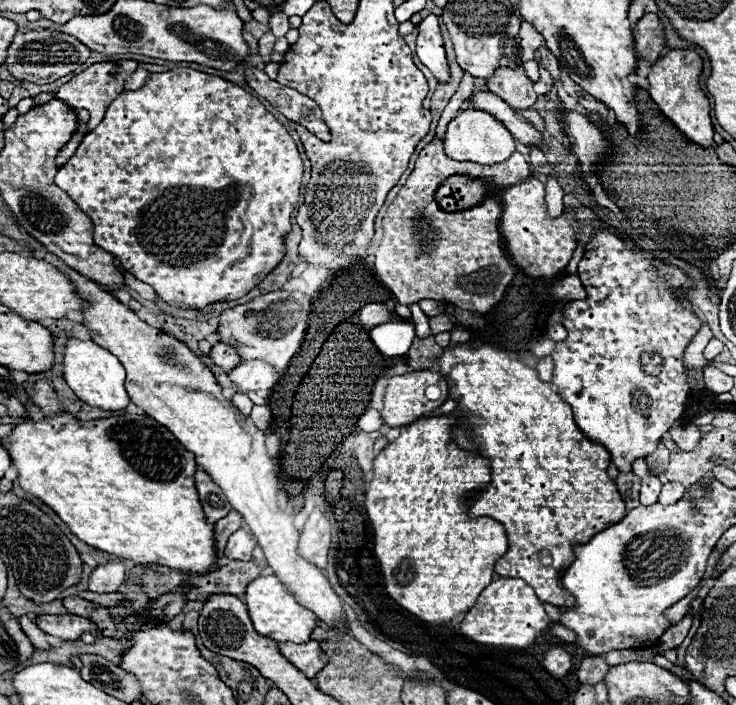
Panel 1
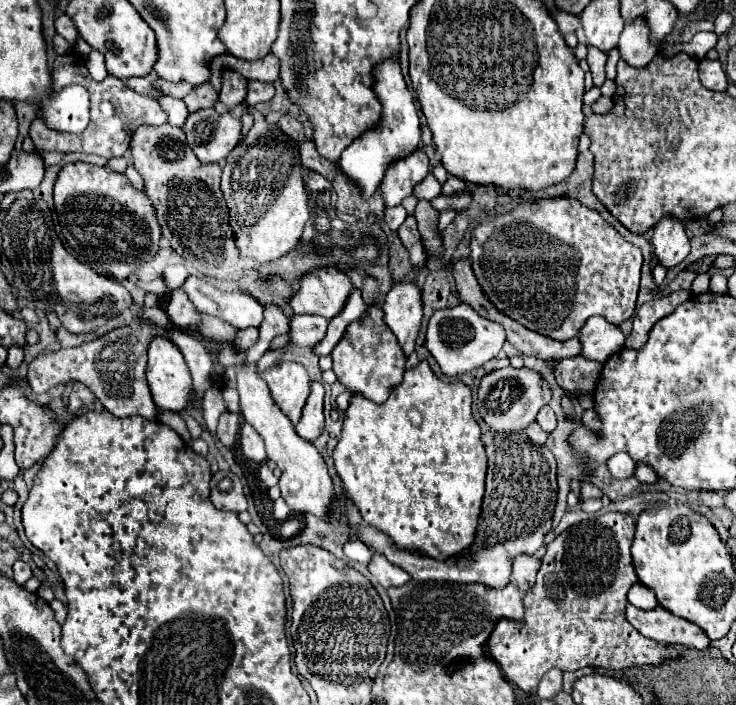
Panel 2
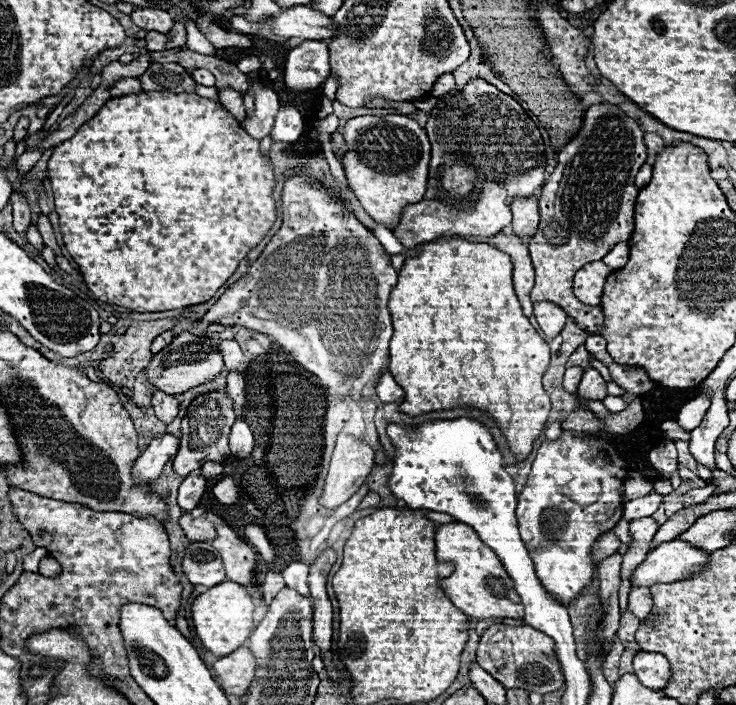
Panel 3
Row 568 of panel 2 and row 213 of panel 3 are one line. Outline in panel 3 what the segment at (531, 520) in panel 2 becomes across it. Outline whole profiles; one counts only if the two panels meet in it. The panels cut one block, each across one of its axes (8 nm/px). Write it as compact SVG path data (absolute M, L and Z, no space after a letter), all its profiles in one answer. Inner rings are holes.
M470 80L462 90L440 98L440 102L430 110L426 132L432 144L428 188L418 204L404 210L402 220L394 230L394 236L406 248L416 248L438 236L494 236L512 220L512 198L532 196L546 180L546 154L540 130L512 96L500 92L486 80Z

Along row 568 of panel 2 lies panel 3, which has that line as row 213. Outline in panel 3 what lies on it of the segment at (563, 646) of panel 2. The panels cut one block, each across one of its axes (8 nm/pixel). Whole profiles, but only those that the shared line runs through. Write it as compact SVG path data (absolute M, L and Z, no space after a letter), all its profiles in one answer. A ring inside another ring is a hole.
M594 104L586 110L584 126L572 142L568 142L558 154L558 166L542 184L540 194L540 224L536 234L528 240L532 264L536 268L536 284L532 288L532 302L554 302L570 318L576 320L578 328L588 334L600 334L604 328L604 316L600 308L576 308L576 296L572 292L572 278L588 262L602 260L620 240L630 240L634 228L634 204L638 188L634 186L634 176L638 168L646 162L648 148L644 144L644 132L638 120L626 116L620 106L614 104Z

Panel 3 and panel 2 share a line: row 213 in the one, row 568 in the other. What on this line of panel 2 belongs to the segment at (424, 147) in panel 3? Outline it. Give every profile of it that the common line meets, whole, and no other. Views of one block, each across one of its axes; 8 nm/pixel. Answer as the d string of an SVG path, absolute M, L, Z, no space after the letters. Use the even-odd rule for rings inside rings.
M374 552L372 560L368 562L368 570L370 574L380 582L380 586L390 588L390 586L404 586L406 580L410 580L408 572L404 572L400 566L394 566L392 562L388 562L382 554Z

